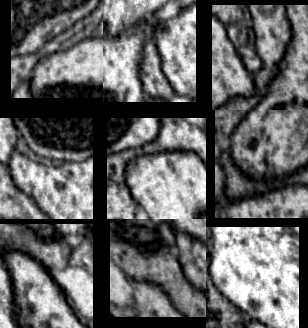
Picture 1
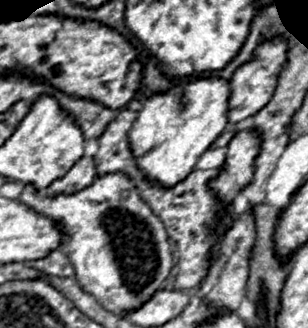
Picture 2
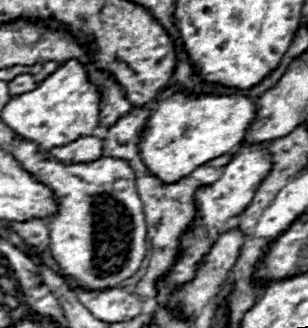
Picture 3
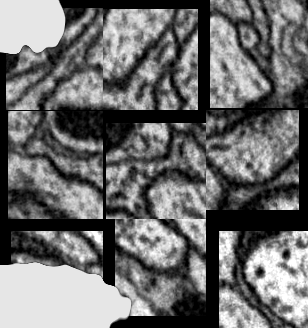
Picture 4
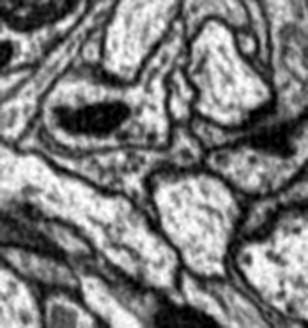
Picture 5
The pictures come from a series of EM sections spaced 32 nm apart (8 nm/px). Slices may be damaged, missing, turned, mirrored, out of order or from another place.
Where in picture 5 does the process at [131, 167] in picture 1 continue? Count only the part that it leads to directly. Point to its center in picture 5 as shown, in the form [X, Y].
[198, 212]

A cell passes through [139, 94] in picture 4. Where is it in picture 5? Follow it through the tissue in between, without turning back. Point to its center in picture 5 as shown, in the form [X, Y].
[83, 112]

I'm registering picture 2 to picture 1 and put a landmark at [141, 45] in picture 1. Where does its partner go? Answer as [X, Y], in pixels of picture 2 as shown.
[51, 205]

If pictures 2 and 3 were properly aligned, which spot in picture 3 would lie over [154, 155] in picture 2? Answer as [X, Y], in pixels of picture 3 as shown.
[155, 155]

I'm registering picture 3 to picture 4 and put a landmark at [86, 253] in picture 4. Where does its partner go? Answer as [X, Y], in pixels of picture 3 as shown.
[234, 236]

